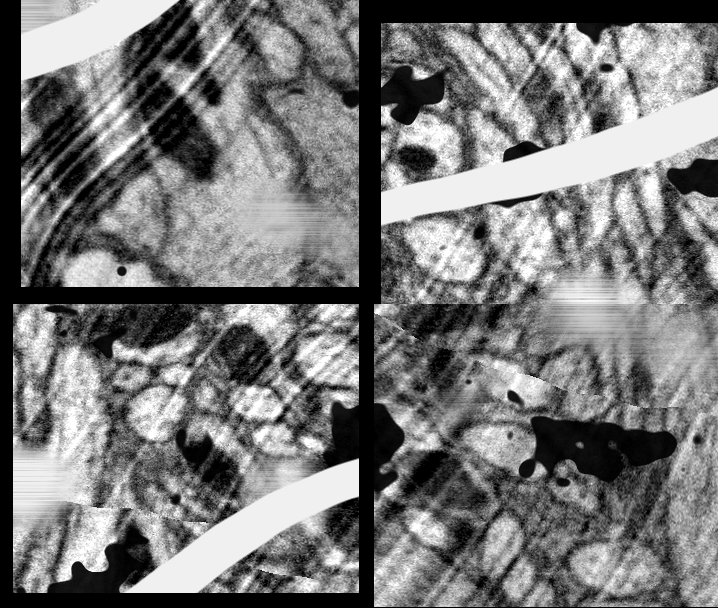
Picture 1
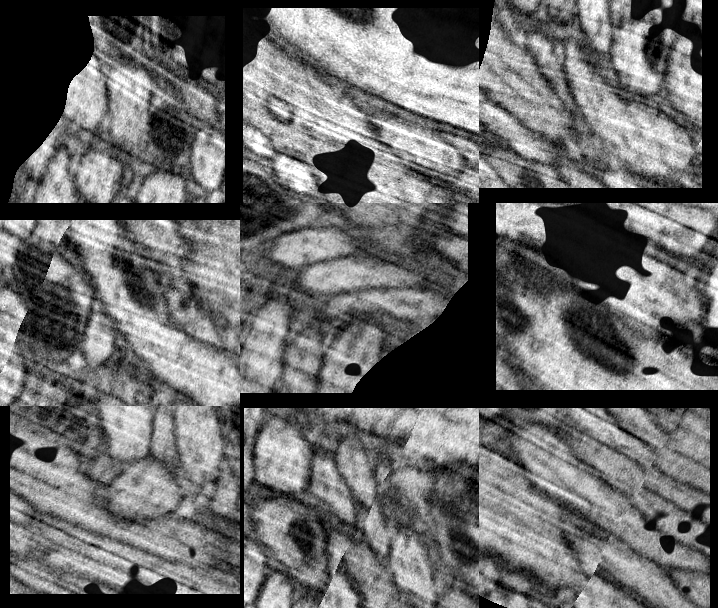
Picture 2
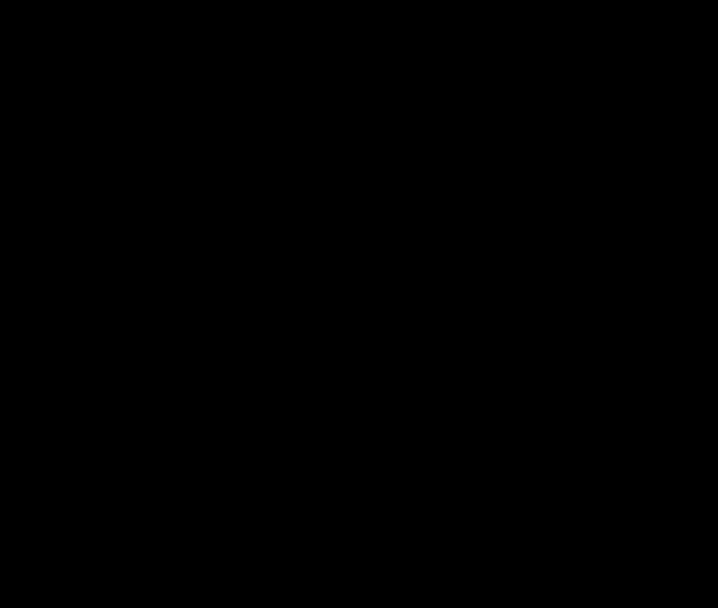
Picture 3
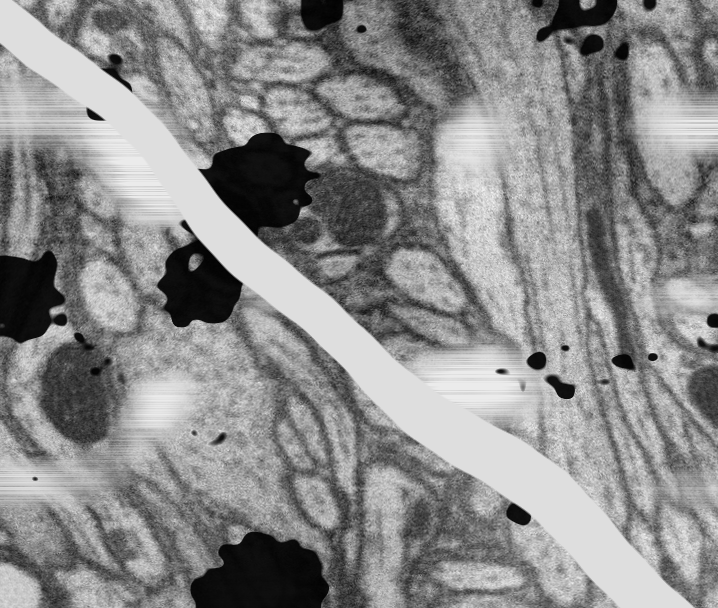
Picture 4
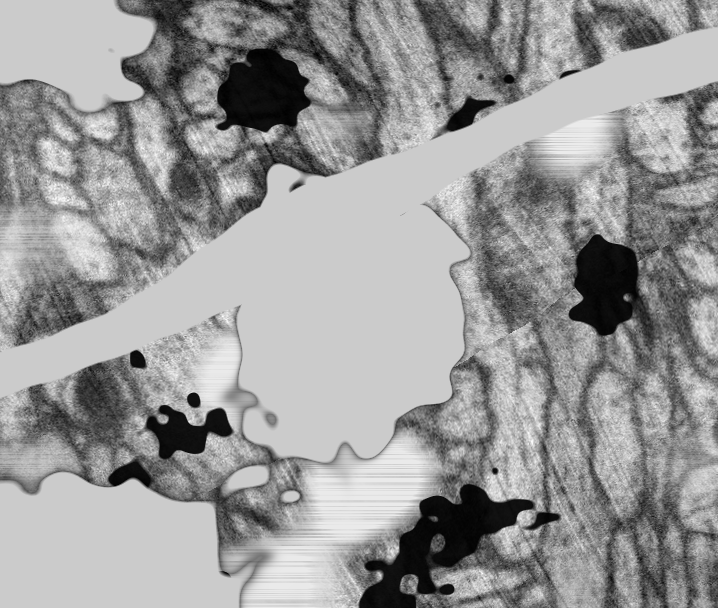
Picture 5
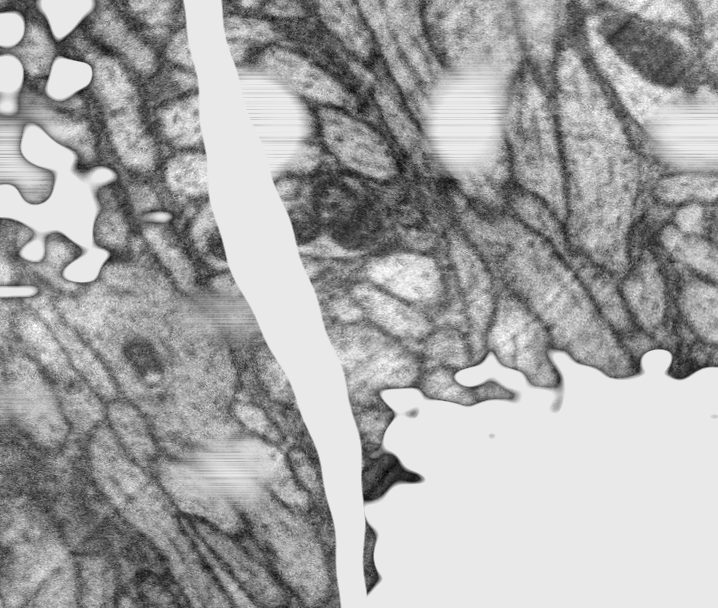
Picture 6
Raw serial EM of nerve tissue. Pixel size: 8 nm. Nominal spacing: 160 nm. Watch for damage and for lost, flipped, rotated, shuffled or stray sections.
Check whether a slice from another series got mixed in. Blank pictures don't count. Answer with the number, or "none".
none

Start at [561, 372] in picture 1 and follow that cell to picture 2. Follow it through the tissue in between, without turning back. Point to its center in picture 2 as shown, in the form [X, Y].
[145, 491]

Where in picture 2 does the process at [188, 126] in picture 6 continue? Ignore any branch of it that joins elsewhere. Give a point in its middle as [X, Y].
[209, 157]

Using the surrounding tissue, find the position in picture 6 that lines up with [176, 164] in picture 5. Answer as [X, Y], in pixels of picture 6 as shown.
[167, 197]

